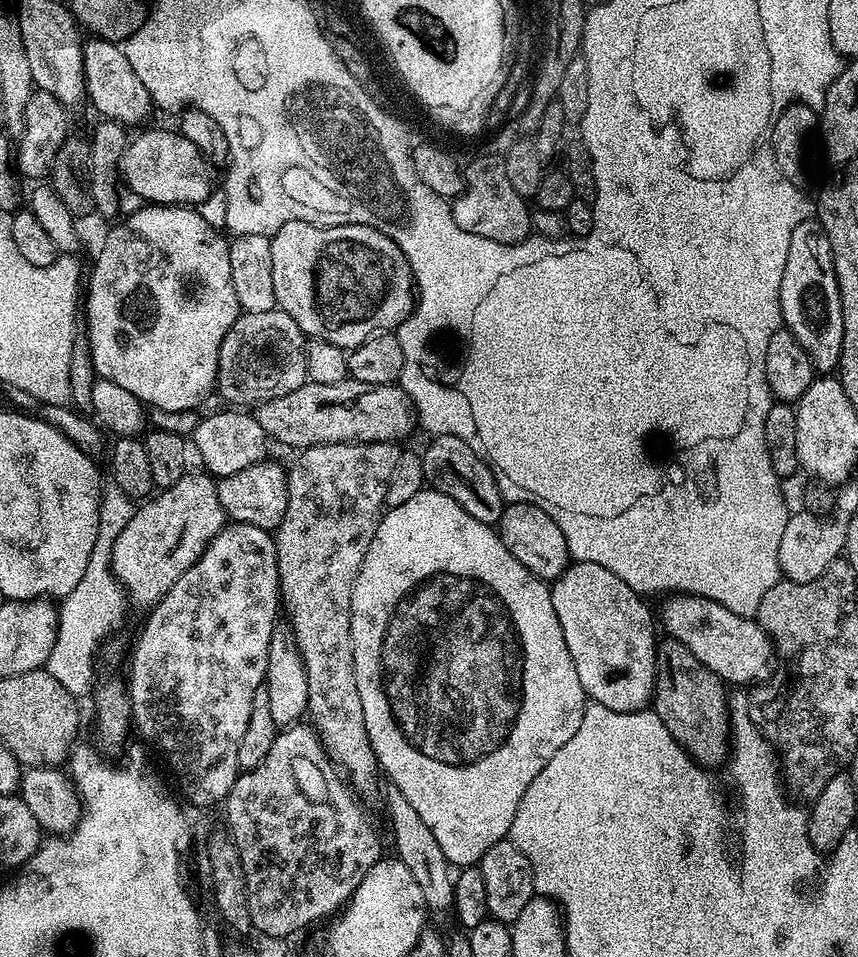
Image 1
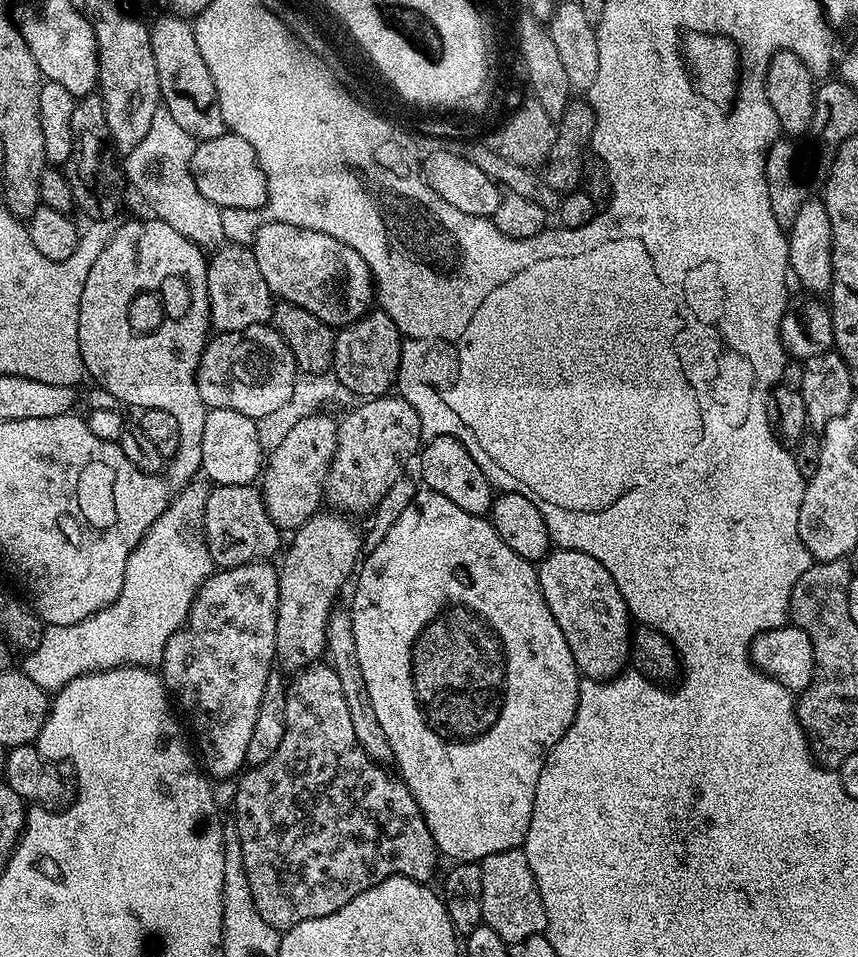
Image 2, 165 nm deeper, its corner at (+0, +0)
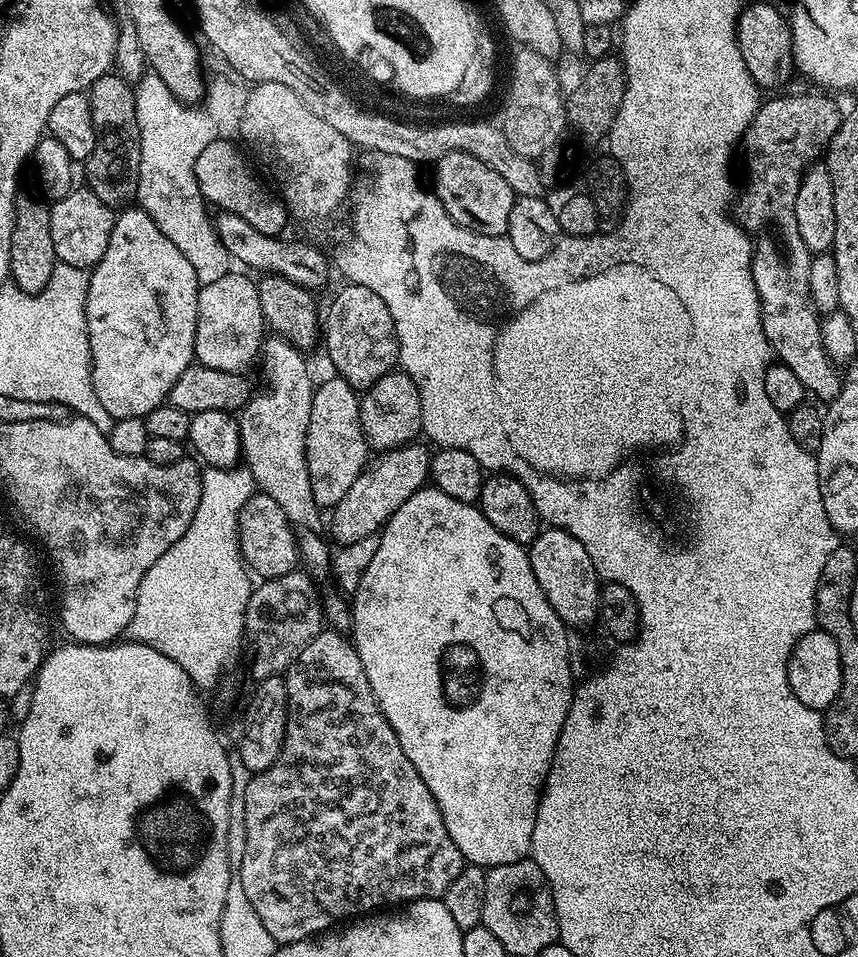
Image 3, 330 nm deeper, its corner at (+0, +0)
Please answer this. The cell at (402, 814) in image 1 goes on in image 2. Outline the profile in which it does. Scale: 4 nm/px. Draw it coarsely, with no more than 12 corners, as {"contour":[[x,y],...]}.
{"contour":[[328,616],[325,651],[354,736],[381,766],[393,750],[358,663],[352,616]]}

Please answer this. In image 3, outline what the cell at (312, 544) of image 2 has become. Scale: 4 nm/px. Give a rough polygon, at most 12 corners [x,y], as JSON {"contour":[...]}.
{"contour":[[430,452],[379,453],[331,509],[341,546],[377,535],[425,487]]}

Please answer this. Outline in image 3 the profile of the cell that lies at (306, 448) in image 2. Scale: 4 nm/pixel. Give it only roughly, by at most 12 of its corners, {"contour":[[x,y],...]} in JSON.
{"contour":[[315,385],[306,426],[310,490],[331,510],[370,460],[360,396]]}

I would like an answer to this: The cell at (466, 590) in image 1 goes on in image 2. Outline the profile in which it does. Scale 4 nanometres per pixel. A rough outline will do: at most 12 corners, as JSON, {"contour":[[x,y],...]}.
{"contour":[[420,490],[350,613],[437,849],[521,847],[582,679],[485,517]]}

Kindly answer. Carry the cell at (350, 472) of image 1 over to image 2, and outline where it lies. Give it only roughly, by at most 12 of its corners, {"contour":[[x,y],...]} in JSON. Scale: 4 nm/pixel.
{"contour":[[403,396],[339,417],[325,501],[372,512],[422,447]]}

